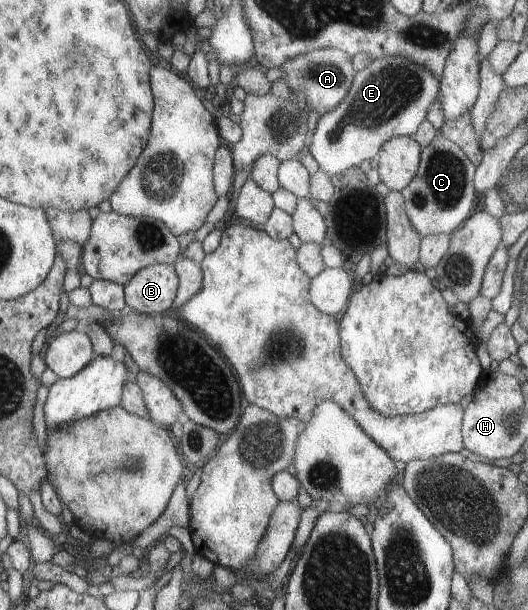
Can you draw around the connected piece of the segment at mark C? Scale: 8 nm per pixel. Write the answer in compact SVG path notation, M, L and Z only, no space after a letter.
M442 134L434 136L421 151L421 165L402 194L405 214L420 237L428 234L450 234L470 215L476 203L474 175L476 166L454 142Z

